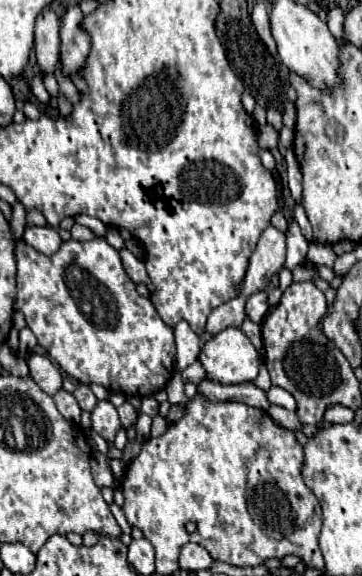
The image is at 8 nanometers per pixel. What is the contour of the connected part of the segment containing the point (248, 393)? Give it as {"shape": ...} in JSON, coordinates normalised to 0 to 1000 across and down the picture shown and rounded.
{"shape":[[[586,661],[552,665],[552,682],[575,686],[580,693],[641,693],[669,696],[680,703],[713,707],[713,710],[746,710],[746,696],[724,675],[713,675],[702,665],[663,665],[663,668],[597,668]]]}

